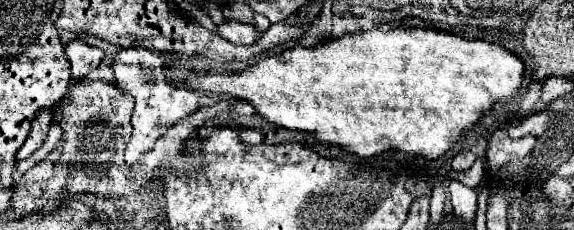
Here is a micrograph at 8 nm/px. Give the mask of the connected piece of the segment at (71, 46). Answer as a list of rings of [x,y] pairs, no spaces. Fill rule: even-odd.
[[[80,38],[68,42],[66,56],[70,60],[72,80],[82,80],[90,70],[94,70],[104,60],[104,50],[82,42]]]

